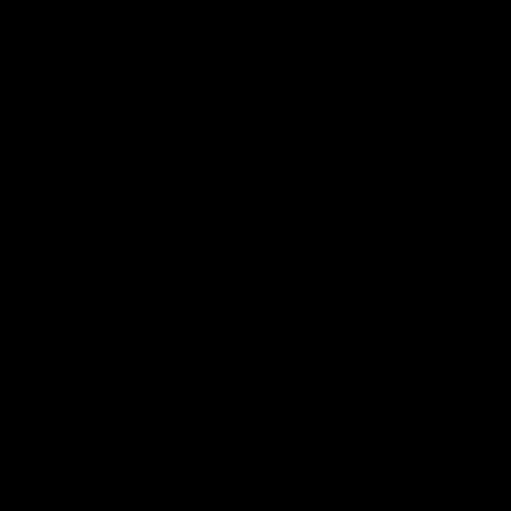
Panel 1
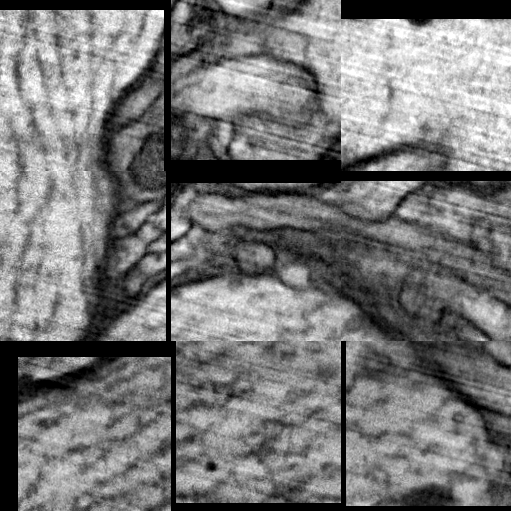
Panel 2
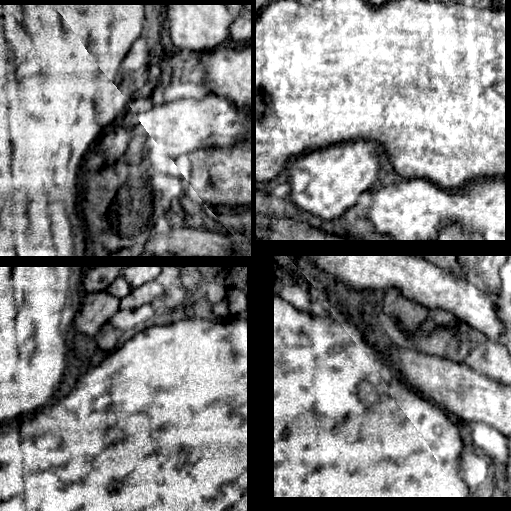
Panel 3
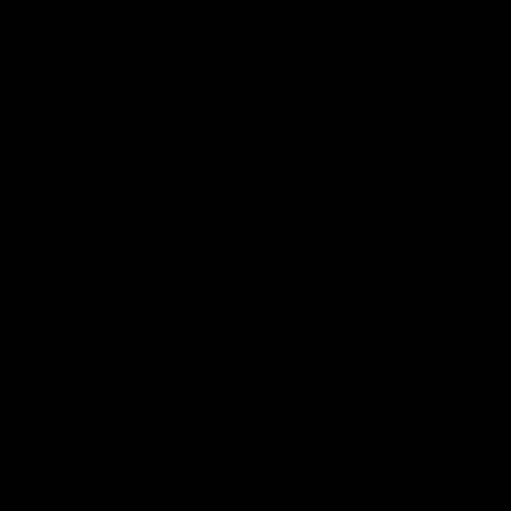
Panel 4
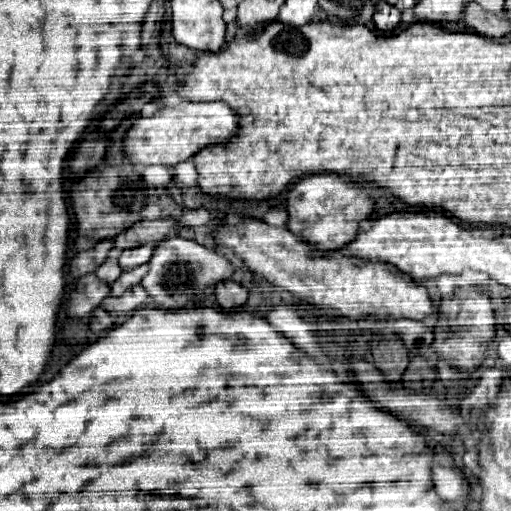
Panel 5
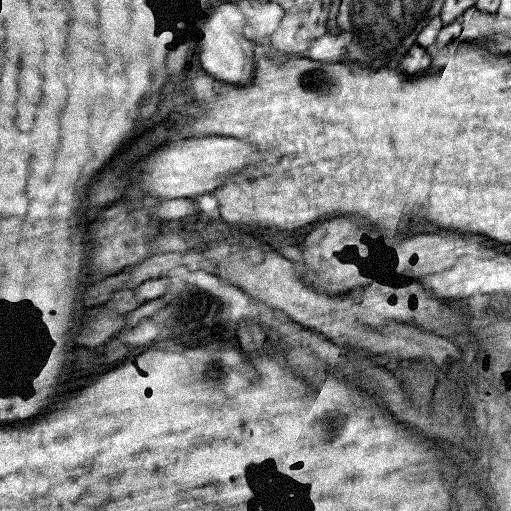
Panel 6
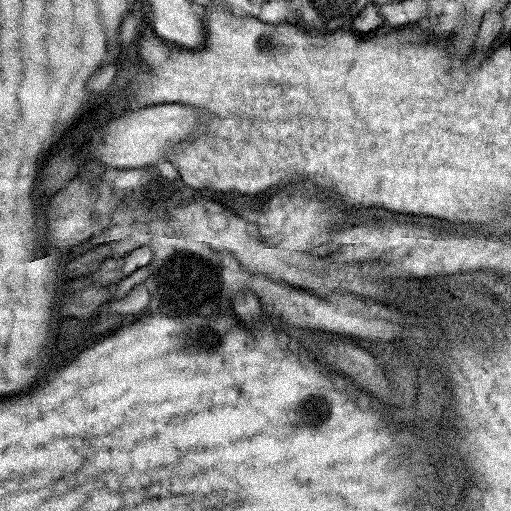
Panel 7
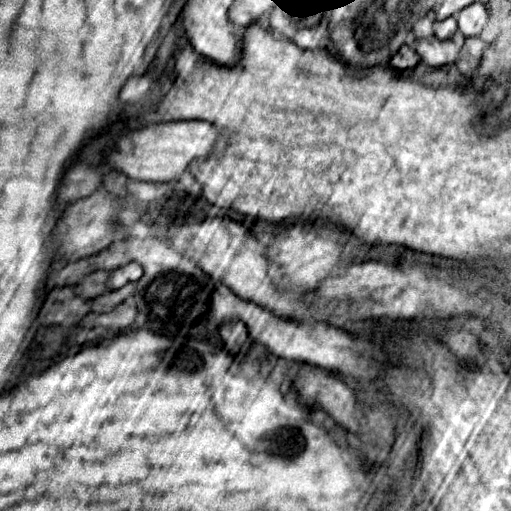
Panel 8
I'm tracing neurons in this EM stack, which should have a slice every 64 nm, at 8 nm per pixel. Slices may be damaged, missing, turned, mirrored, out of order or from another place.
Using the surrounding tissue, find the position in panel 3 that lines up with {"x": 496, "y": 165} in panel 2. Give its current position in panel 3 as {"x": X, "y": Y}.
{"x": 454, "y": 150}

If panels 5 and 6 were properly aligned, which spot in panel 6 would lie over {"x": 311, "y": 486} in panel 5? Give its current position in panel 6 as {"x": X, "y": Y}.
{"x": 335, "y": 499}

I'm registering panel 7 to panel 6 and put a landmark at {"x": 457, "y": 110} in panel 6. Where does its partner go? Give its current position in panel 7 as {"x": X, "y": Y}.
{"x": 402, "y": 93}

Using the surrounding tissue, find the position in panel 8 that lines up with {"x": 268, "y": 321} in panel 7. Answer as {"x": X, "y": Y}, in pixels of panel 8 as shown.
{"x": 253, "y": 348}

